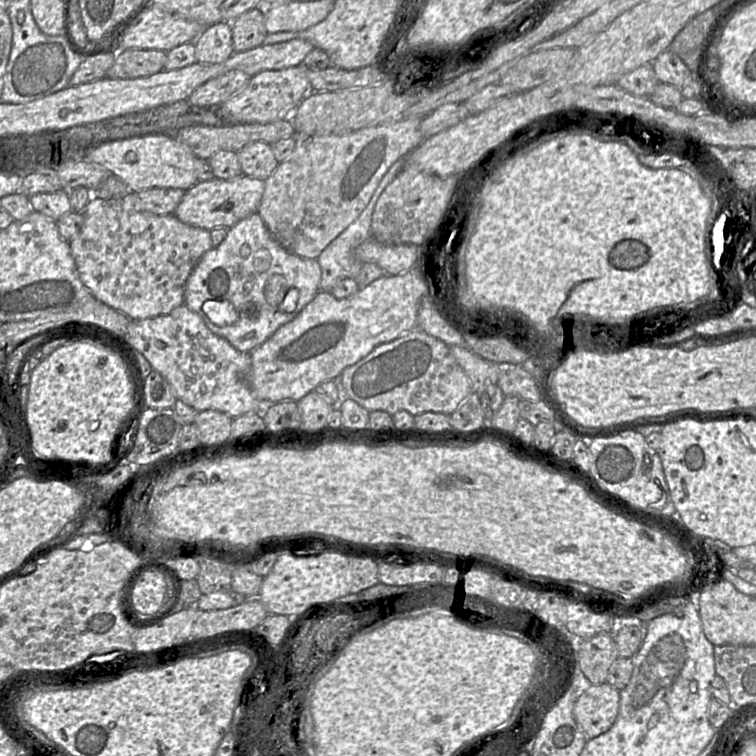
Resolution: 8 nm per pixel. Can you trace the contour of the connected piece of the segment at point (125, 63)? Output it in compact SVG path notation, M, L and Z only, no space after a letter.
M122 49L116 52L113 66L106 77L114 79L136 79L164 70L167 52L155 49Z

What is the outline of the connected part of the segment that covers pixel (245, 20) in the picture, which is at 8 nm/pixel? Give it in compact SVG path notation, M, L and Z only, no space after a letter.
M264 7L248 10L230 23L234 52L243 52L262 45L268 34Z

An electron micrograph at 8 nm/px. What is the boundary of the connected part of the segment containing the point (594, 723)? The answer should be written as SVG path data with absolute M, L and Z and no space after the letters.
M607 683L591 685L577 699L573 715L587 741L612 727L618 715L619 703L620 691Z

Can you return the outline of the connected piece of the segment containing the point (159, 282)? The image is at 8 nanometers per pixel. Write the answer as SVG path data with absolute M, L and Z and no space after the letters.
M129 192L121 198L111 199L103 199L92 195L82 213L84 216L83 228L79 235L69 242L69 247L81 282L97 300L123 313L131 320L143 320L165 315L184 304L185 284L189 275L202 256L213 248L210 231L182 223L173 214L154 215L142 211L140 209L140 200L137 198L136 193L133 192Z

